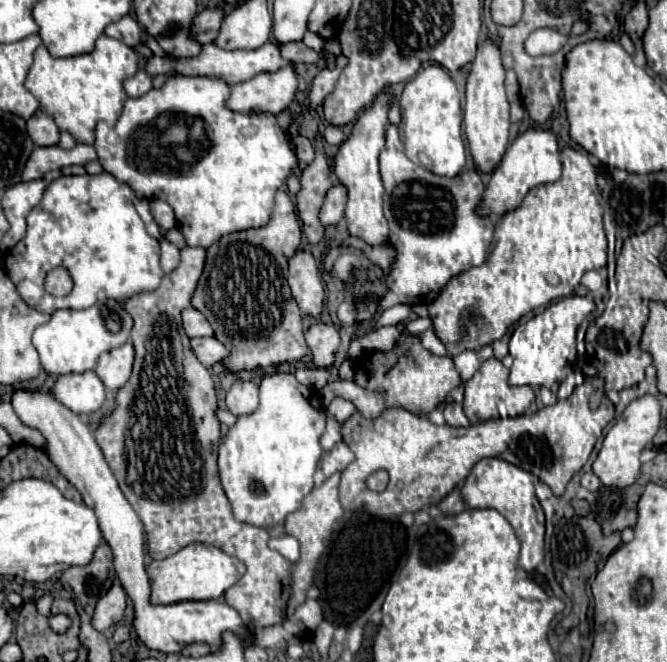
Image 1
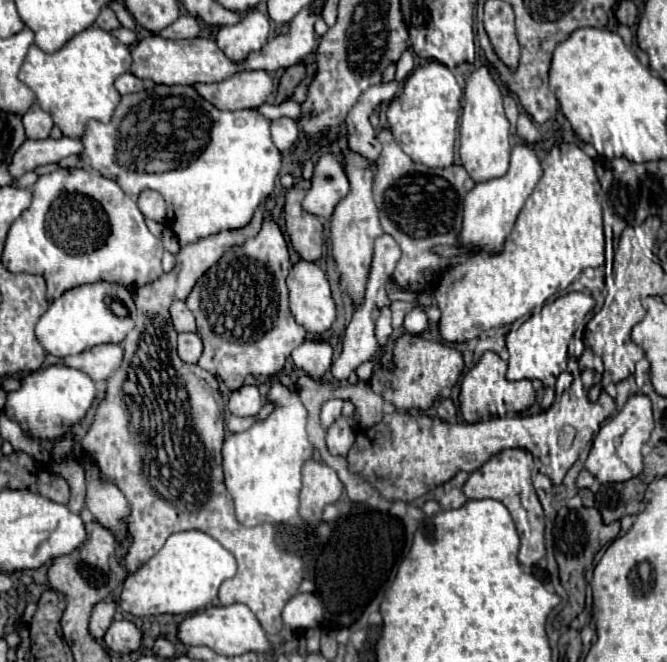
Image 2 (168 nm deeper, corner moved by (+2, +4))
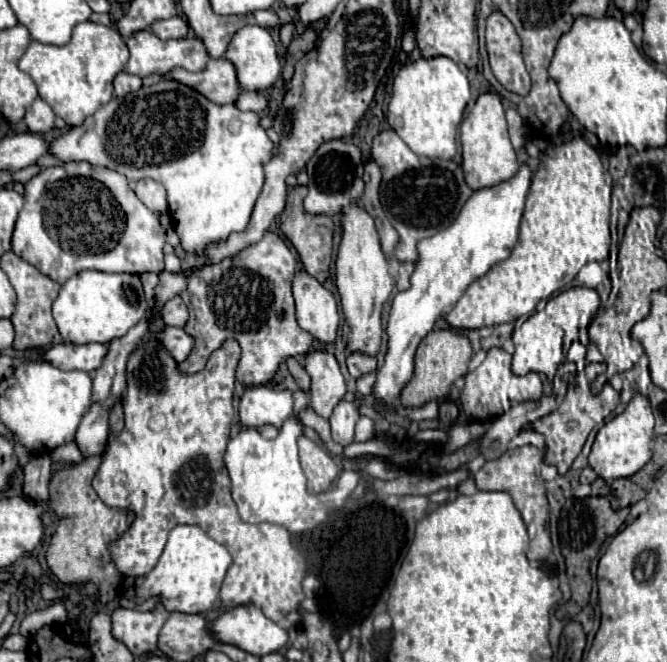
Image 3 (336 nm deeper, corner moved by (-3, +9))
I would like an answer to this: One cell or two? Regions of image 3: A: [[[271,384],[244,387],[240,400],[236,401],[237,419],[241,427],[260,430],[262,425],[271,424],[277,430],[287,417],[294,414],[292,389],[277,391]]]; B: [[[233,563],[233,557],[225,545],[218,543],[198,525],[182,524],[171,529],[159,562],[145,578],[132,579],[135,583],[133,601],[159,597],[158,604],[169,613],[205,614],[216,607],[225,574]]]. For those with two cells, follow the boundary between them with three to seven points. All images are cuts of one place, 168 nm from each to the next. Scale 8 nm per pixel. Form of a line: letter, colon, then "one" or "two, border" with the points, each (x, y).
A: one
B: one

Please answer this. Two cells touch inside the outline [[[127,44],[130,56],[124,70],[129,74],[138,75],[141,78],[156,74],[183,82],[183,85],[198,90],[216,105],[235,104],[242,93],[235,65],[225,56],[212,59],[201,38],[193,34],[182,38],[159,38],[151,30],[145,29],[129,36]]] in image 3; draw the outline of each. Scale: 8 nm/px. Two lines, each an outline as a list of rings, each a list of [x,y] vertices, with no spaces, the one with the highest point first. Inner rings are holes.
[[[145,29],[129,36],[127,44],[130,56],[124,70],[141,78],[152,74],[166,77],[167,73],[174,72],[176,68],[202,72],[212,58],[201,38],[193,34],[182,38],[159,38],[151,30]]]
[[[225,56],[220,59],[211,58],[207,63],[207,68],[202,72],[176,68],[174,72],[167,73],[166,78],[193,87],[216,105],[235,104],[242,93],[237,69]]]

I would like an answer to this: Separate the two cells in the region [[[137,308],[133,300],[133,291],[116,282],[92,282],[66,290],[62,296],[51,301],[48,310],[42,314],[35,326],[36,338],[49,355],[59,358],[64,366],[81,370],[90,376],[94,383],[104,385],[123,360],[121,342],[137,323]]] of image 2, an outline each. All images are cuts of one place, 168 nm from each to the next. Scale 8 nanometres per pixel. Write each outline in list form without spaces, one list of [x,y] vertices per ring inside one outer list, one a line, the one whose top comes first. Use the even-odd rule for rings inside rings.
[[[92,282],[66,290],[51,301],[35,326],[36,338],[49,355],[61,359],[81,354],[93,346],[121,344],[137,323],[133,291],[116,282]]]
[[[107,343],[93,346],[81,354],[61,359],[60,362],[64,366],[81,370],[90,376],[94,383],[104,385],[112,373],[121,366],[123,352],[121,344]]]

